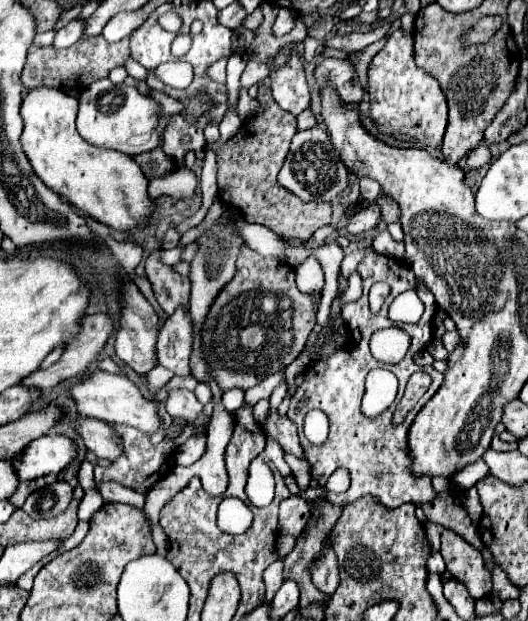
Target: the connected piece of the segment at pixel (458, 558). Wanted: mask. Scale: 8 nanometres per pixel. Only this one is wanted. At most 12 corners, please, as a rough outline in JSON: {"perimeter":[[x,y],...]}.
{"perimeter":[[451,530],[441,556],[474,600],[491,594],[483,556]]}

